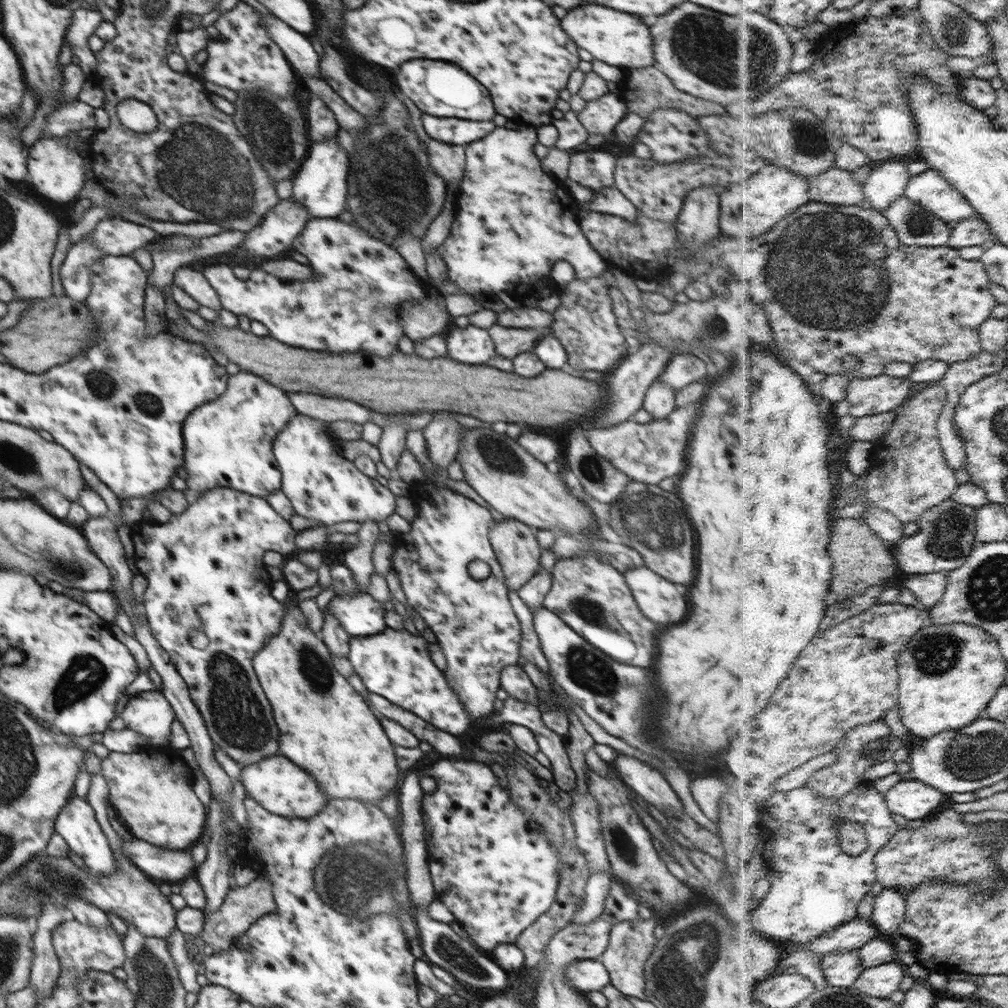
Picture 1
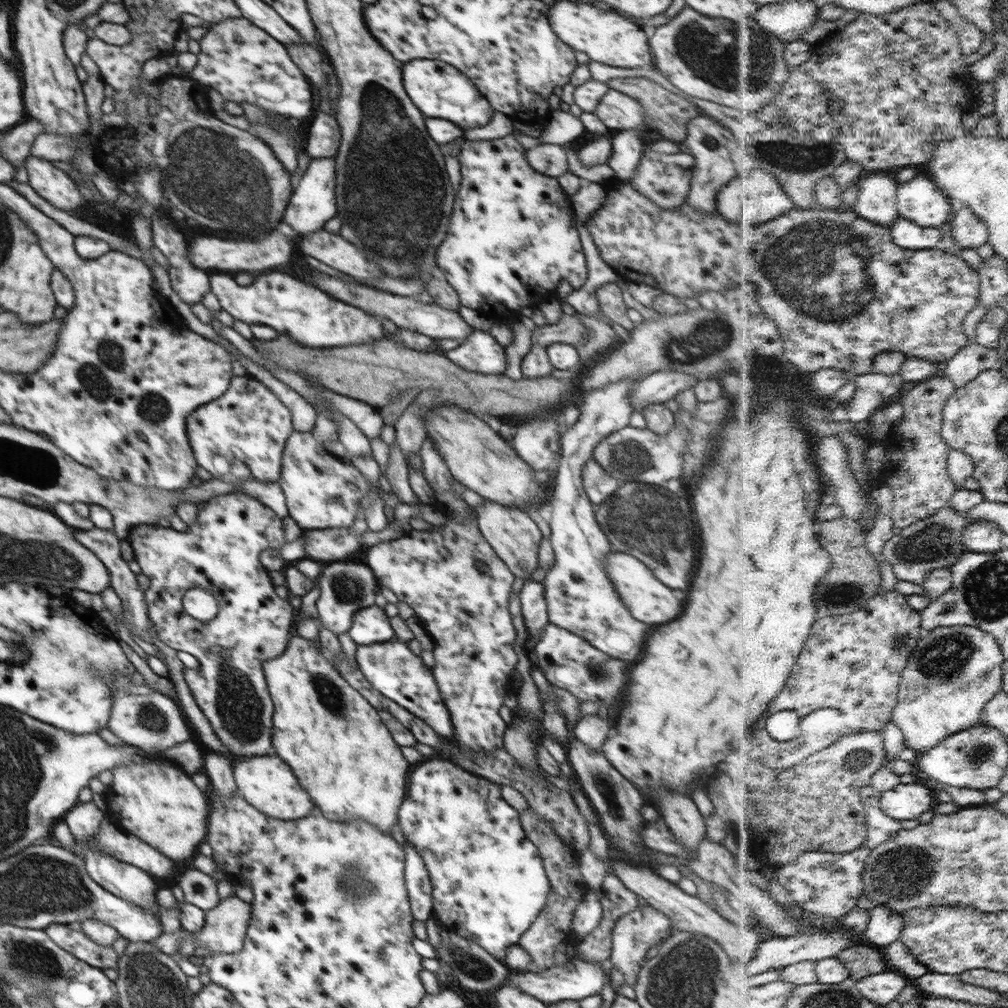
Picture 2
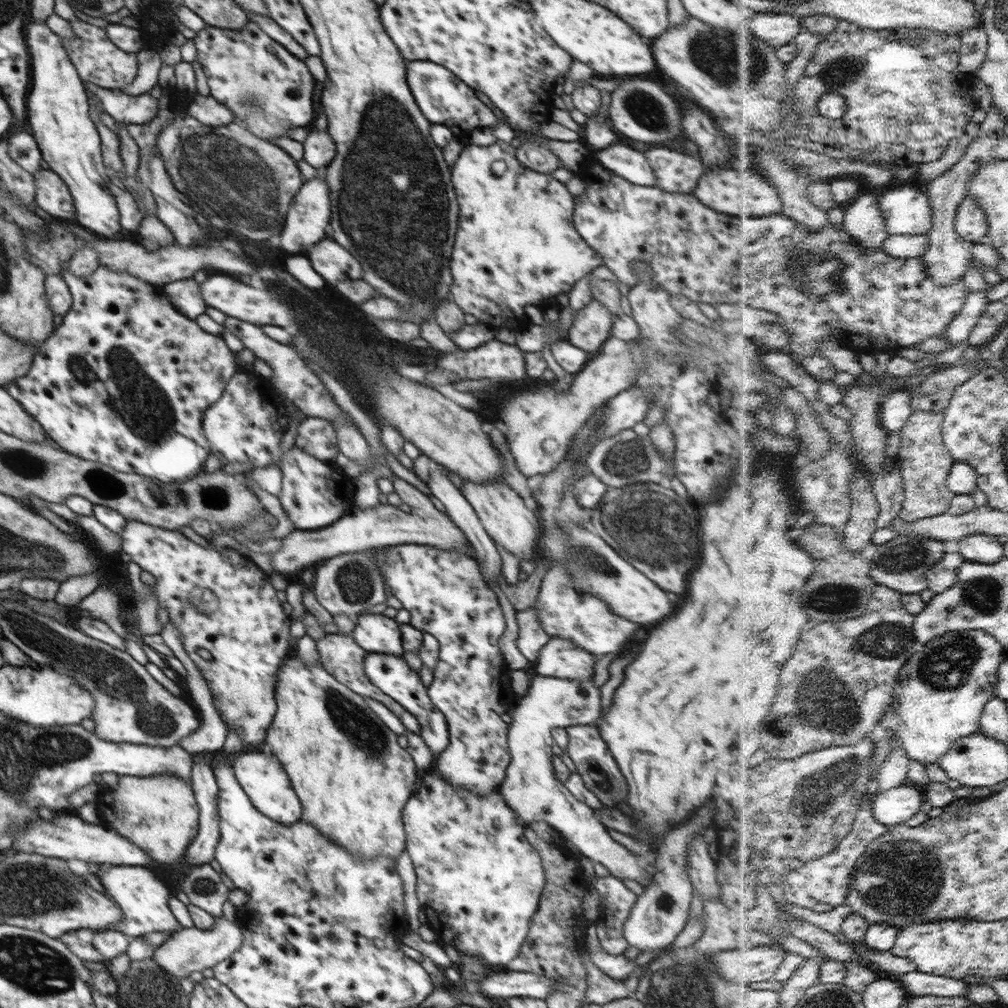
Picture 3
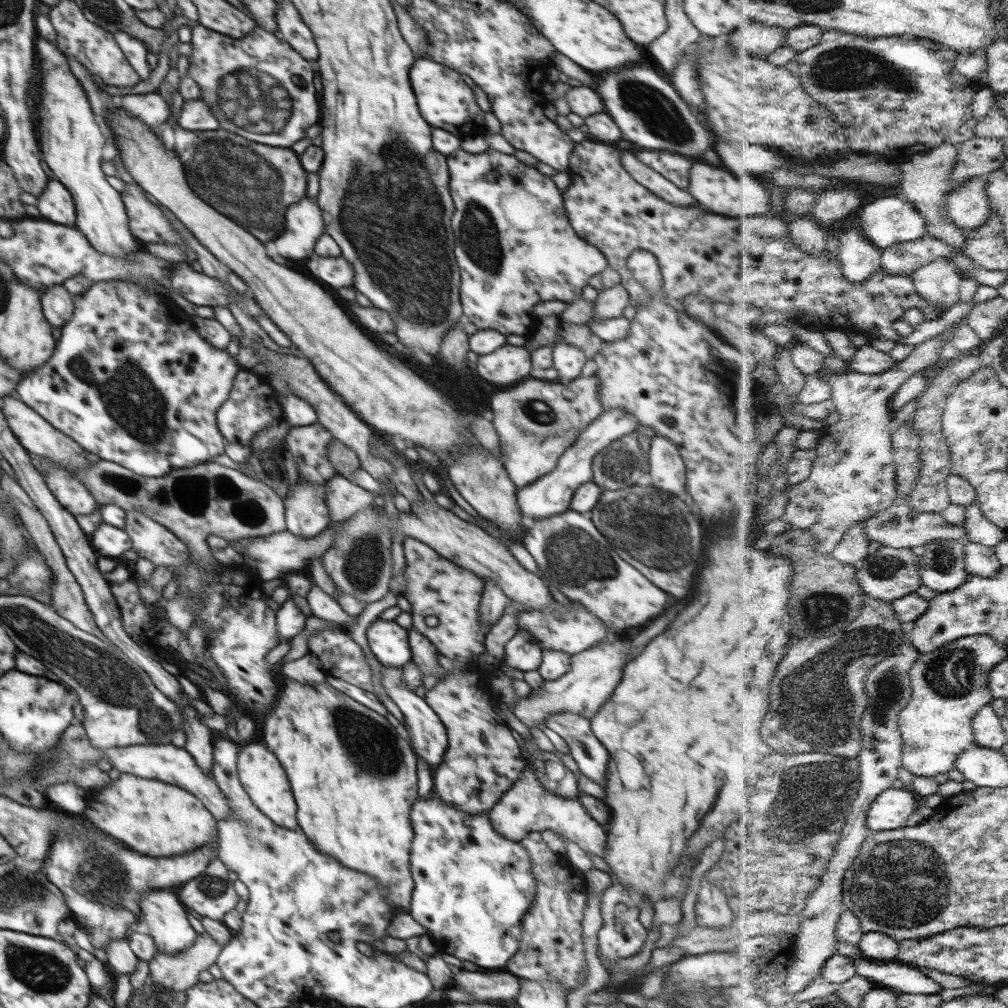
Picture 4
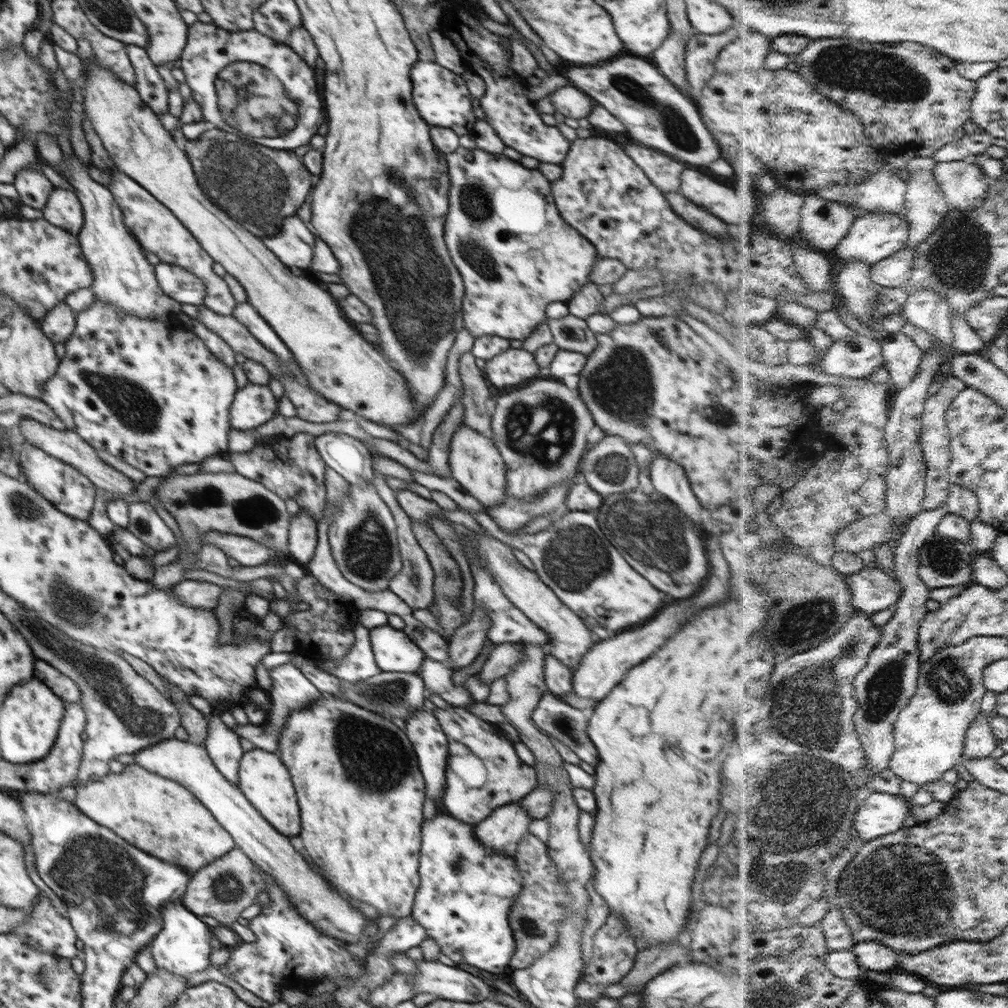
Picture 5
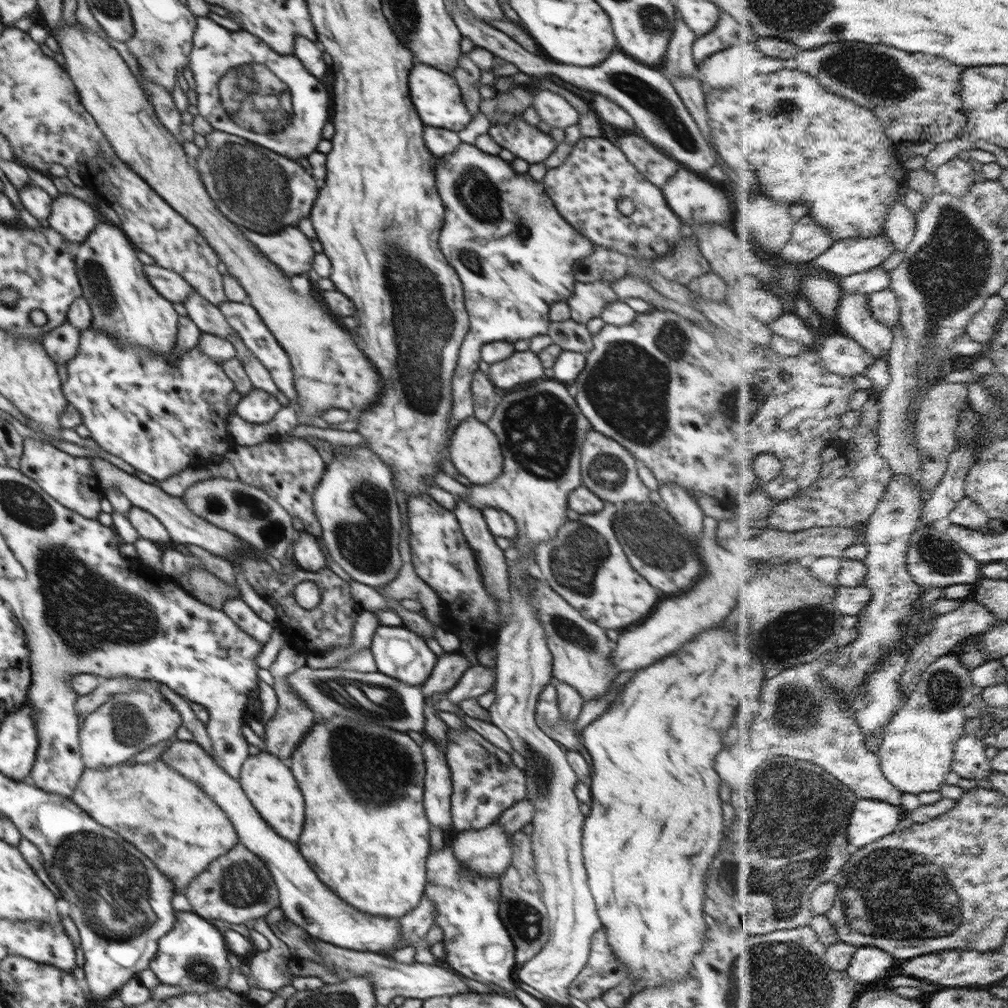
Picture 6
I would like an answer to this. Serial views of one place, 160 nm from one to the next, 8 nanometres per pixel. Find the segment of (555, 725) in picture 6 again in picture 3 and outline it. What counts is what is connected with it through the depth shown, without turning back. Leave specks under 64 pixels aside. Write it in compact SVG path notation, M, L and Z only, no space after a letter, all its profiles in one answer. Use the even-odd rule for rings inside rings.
M578 725L568 726L563 731L567 733L569 740L565 751L576 765L576 774L582 777L584 786L596 795L603 805L616 808L616 804L626 802L628 784L607 744L602 740L598 728L594 725Z

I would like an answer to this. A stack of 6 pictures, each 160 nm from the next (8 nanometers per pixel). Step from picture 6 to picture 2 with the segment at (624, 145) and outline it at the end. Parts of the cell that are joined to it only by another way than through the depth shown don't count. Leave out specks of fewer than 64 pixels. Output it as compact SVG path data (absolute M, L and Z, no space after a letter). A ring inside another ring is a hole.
M645 149L636 175L624 182L634 186L634 190L638 194L652 200L658 208L664 208L668 211L676 210L687 200L694 176L694 168L696 168L696 159L688 152L666 154Z

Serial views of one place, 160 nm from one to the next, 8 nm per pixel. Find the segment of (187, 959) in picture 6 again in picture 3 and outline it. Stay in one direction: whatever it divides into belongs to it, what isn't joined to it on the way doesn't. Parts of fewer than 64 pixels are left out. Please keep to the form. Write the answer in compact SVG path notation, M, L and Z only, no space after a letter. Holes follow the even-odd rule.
M109 865L108 868L101 868L97 875L104 885L106 894L121 908L124 920L122 924L119 923L116 926L91 930L92 935L98 931L115 930L133 938L151 932L172 932L173 934L182 928L168 905L170 890L150 870L139 866Z

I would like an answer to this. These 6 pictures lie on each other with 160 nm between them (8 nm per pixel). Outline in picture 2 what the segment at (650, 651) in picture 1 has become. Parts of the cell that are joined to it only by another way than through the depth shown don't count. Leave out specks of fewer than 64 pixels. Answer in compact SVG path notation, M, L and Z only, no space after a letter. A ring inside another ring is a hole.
M625 378L620 382L611 382L585 393L584 400L577 402L579 419L561 436L561 453L554 465L556 476L549 500L552 504L552 520L548 539L555 561L542 581L549 622L573 632L586 643L594 645L598 651L618 660L636 660L642 654L642 636L646 630L650 630L650 626L630 616L631 612L619 596L613 580L610 580L605 556L613 550L612 544L596 521L596 506L590 502L584 490L581 470L591 459L600 440L629 424L634 411L631 390L638 379Z

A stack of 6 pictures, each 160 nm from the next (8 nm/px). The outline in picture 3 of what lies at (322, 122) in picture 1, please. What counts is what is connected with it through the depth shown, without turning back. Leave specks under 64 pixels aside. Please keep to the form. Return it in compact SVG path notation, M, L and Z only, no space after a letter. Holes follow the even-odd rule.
M314 127L303 142L303 161L320 170L335 157L336 147L330 133Z

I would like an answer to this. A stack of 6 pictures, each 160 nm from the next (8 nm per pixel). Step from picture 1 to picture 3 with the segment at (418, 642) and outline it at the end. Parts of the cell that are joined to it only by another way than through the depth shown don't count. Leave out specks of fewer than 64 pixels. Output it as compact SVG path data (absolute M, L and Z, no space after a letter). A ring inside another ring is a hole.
M367 653L366 659L364 659L364 672L370 683L374 684L374 687L380 688L381 692L393 698L395 702L398 702L418 720L421 727L419 735L433 753L441 753L446 750L449 743L448 724L442 712L434 707L434 703L427 695L428 689L422 683L419 674L410 669L409 664L403 657L382 653Z

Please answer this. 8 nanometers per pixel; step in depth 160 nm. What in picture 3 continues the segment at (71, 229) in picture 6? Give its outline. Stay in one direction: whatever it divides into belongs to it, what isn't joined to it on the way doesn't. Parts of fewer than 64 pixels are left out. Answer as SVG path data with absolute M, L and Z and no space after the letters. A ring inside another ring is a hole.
M50 169L38 170L34 177L35 202L38 203L38 211L47 217L54 217L56 221L73 218L76 214L74 202L66 183L60 179L58 174Z

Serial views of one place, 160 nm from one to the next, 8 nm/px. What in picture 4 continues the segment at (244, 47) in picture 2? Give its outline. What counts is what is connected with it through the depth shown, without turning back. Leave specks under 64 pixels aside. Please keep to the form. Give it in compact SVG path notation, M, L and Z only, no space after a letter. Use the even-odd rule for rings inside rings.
M197 23L192 26L190 44L192 54L187 58L187 74L200 87L201 99L218 119L220 129L234 132L252 142L288 149L306 137L306 128L318 122L318 116L321 116L320 96L314 89L314 71L310 62L282 41L279 35L256 25L242 38L235 39ZM260 98L270 98L268 102L275 111L254 113L264 104L252 108L250 102L262 102ZM284 109L285 112L278 112Z

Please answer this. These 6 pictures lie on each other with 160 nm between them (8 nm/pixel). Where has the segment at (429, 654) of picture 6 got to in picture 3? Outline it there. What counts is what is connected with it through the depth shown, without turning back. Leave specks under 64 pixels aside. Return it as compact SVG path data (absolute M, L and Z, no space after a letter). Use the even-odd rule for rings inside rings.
M366 612L356 616L352 636L367 653L403 657L405 652L399 623L383 613Z

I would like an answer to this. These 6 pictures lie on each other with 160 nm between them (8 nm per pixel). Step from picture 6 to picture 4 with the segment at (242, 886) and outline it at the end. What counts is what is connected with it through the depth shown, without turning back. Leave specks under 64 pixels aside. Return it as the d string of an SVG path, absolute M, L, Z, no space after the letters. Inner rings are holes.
M212 859L201 875L185 881L179 899L202 917L223 923L226 912L234 910L239 900L228 871L222 859Z

